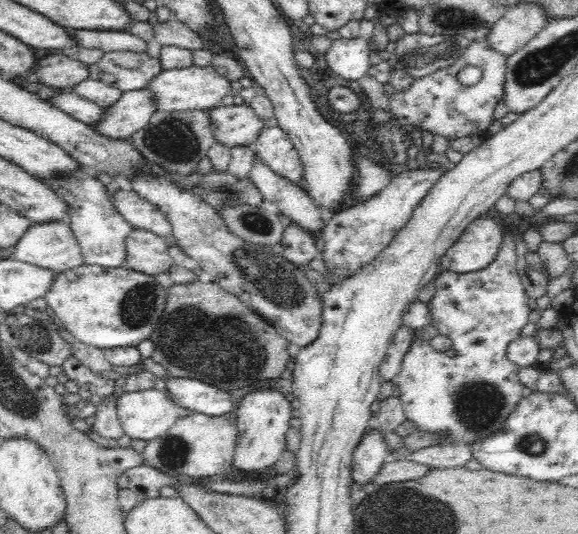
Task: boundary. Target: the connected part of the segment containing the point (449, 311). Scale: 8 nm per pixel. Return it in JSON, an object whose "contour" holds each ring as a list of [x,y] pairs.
{"contour":[[[504,224],[503,242],[496,259],[484,269],[468,273],[454,273],[441,270],[432,282],[435,285],[435,296],[427,303],[432,318],[431,324],[439,334],[449,337],[453,342],[454,357],[433,349],[429,341],[415,338],[404,355],[400,372],[392,379],[401,391],[405,417],[413,422],[415,429],[429,434],[437,434],[441,444],[469,444],[487,438],[501,429],[517,402],[522,399],[524,386],[518,378],[519,365],[509,361],[506,356],[506,345],[522,333],[529,323],[530,310],[527,302],[530,299],[522,285],[516,267],[516,247],[513,225]]]}

